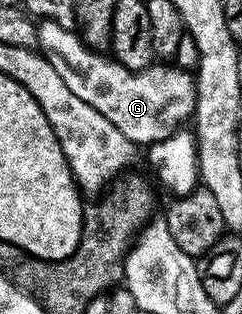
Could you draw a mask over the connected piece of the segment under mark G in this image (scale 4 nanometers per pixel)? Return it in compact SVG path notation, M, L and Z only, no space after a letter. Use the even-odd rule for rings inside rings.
M52 20L40 21L37 24L36 39L39 52L61 76L62 83L66 84L78 99L89 103L90 107L94 107L99 114L109 119L114 127L118 127L138 147L147 147L168 138L183 126L181 124L187 118L189 120L195 114L196 82L189 70L166 63L154 63L142 70L130 70L119 61L89 48L75 30L62 28Z

